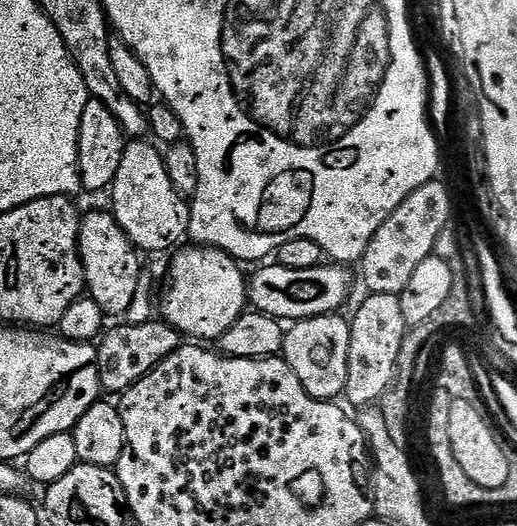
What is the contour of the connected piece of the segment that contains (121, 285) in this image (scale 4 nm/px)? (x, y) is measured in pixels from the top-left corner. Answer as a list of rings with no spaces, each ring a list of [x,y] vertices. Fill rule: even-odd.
[[[94,210],[91,214],[81,215],[82,223],[78,229],[78,255],[82,257],[82,267],[86,277],[85,293],[96,304],[100,304],[103,315],[107,319],[118,318],[126,314],[134,306],[138,298],[138,277],[142,274],[142,262],[139,251],[130,243],[130,237],[120,228],[120,224],[114,219],[113,213],[102,210]]]

